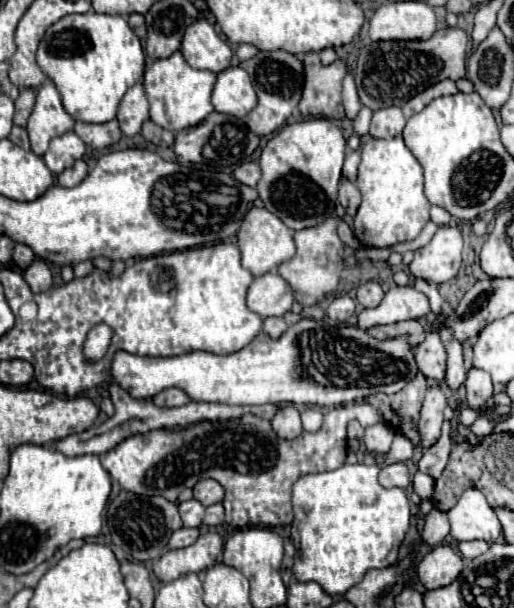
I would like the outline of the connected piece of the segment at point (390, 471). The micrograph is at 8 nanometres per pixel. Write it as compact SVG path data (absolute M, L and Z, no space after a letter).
M403 462L383 466L379 472L379 484L385 488L393 488L393 486L407 488L411 484L411 476L409 476L407 466Z

